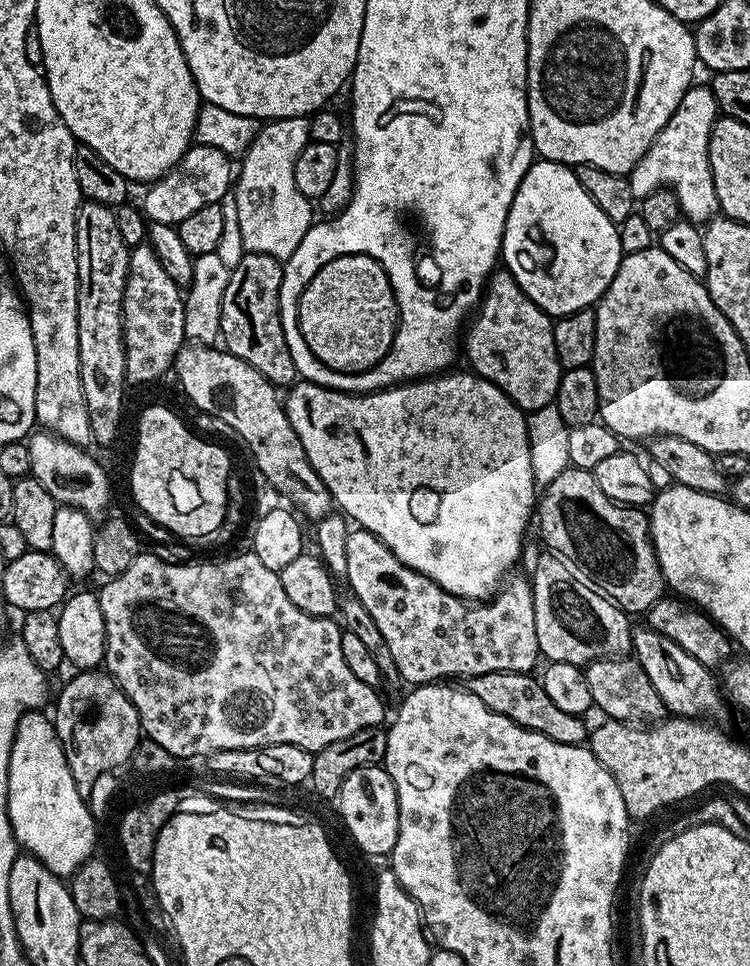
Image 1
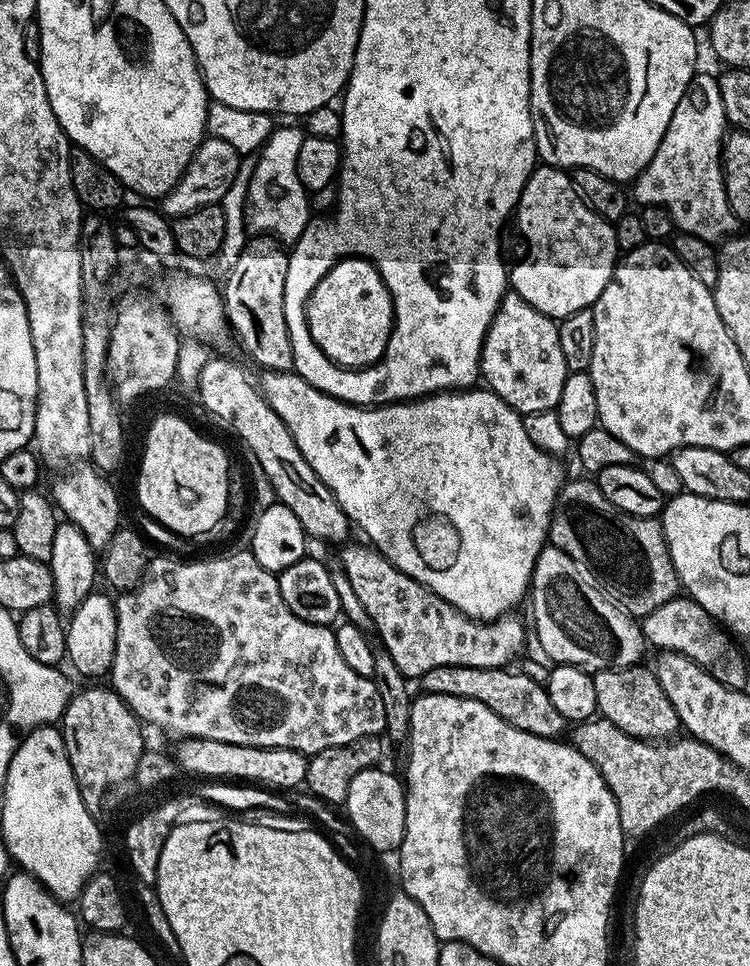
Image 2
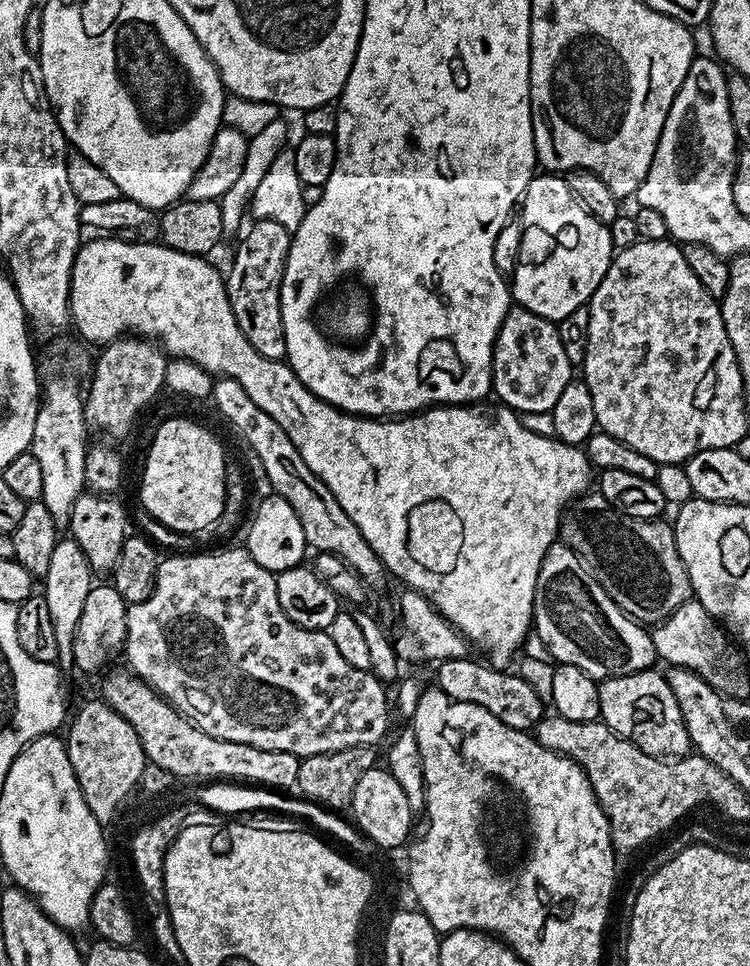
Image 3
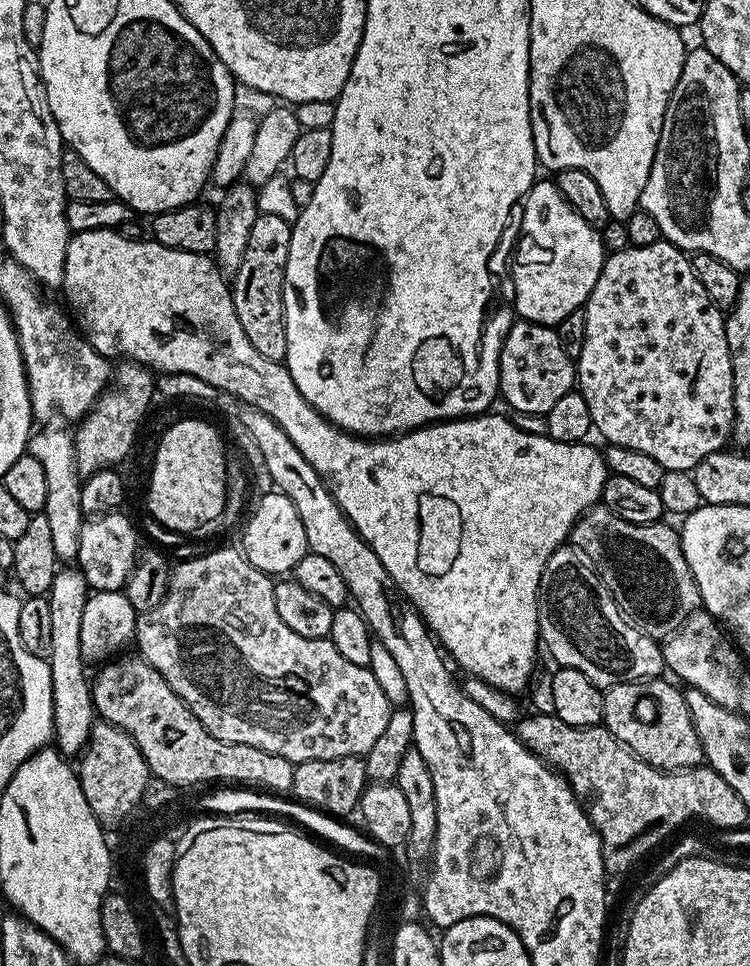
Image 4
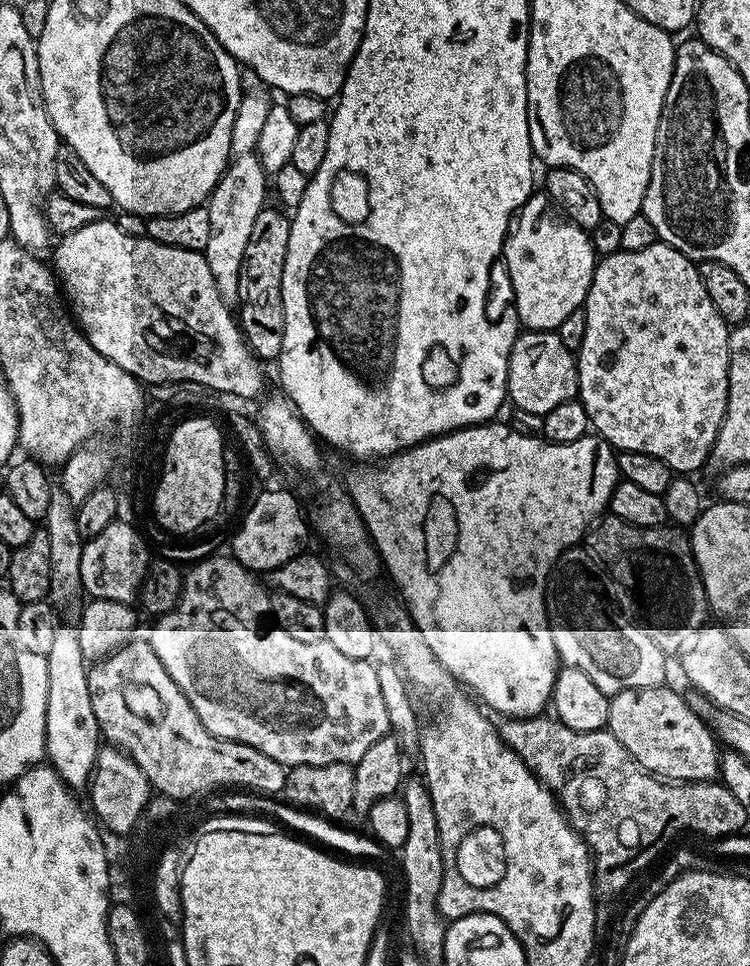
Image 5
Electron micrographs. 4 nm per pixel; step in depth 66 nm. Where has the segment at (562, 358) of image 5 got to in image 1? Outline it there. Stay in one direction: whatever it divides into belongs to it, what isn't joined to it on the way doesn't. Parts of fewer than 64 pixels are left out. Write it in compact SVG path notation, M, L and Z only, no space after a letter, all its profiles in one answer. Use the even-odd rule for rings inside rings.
M507 270L493 271L490 283L478 305L478 311L471 320L467 325L468 337L465 340L463 337L462 340L462 352L463 355L464 352L468 355L468 360L472 363L469 364L471 371L483 380L488 380L494 386L498 386L525 413L533 412L555 401L562 369L558 362L558 354L554 350L553 317L543 312L526 295L522 286L518 286L518 282Z

